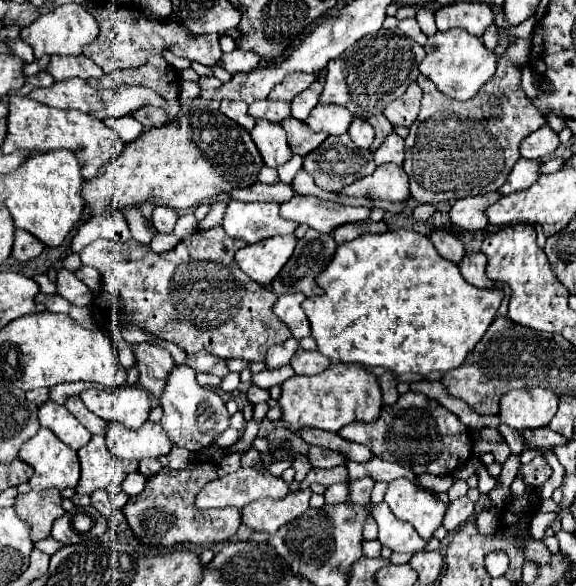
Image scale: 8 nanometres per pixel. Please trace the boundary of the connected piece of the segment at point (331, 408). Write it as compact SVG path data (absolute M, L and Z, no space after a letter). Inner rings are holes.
M331 363L331 367L313 377L299 377L281 383L281 399L279 407L283 409L283 423L293 431L299 433L303 427L313 427L321 431L337 433L351 421L373 423L379 419L383 401L381 391L377 385L377 377L365 371L355 363Z

